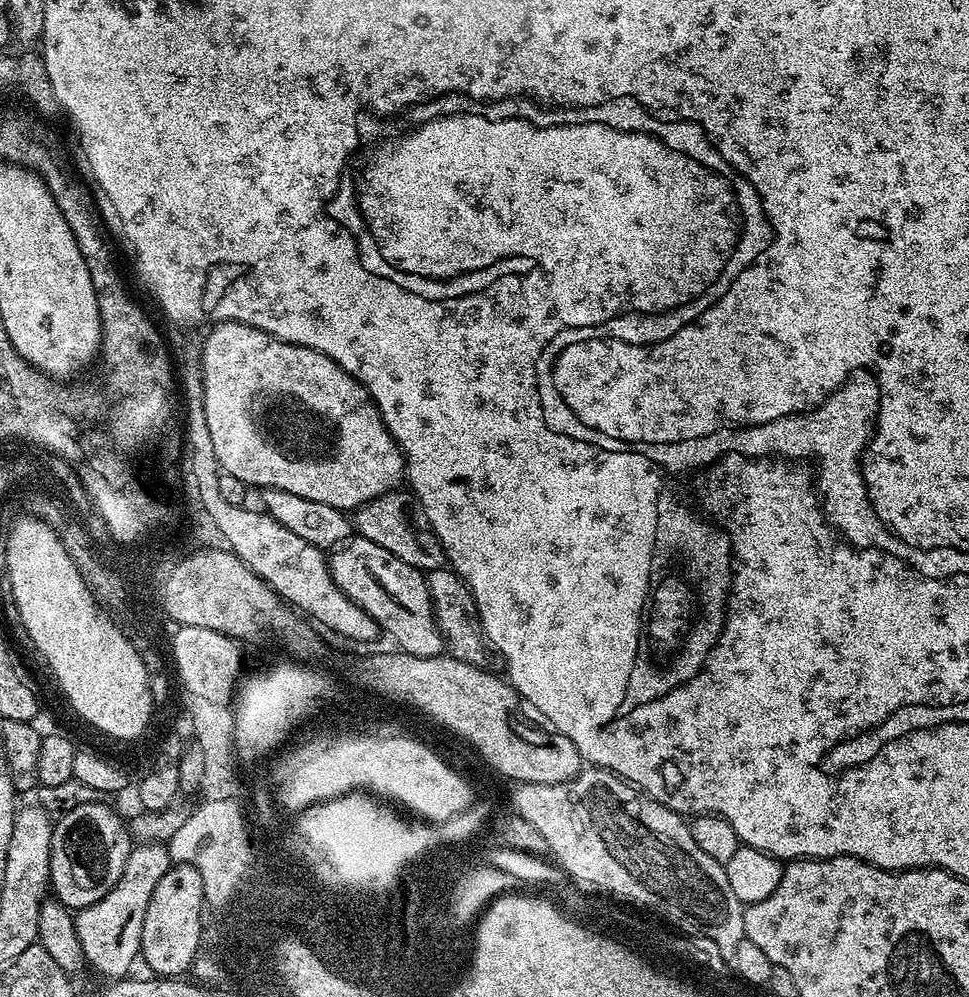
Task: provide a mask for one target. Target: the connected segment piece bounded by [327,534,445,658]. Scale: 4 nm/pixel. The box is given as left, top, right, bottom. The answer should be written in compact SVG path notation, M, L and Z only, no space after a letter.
M356 534L344 541L327 557L334 582L380 627L381 633L393 640L395 647L408 656L430 658L445 651L444 636L432 614L428 577L420 569L394 558L390 550Z

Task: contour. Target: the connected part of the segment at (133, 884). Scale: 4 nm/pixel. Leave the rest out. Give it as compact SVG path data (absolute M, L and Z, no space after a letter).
M137 843L126 858L122 878L114 882L106 898L98 898L94 906L86 906L75 913L78 942L84 963L109 981L127 977L133 970L132 963L140 956L142 922L146 922L146 906L150 906L150 894L154 886L166 874L170 866L168 849L163 843Z

